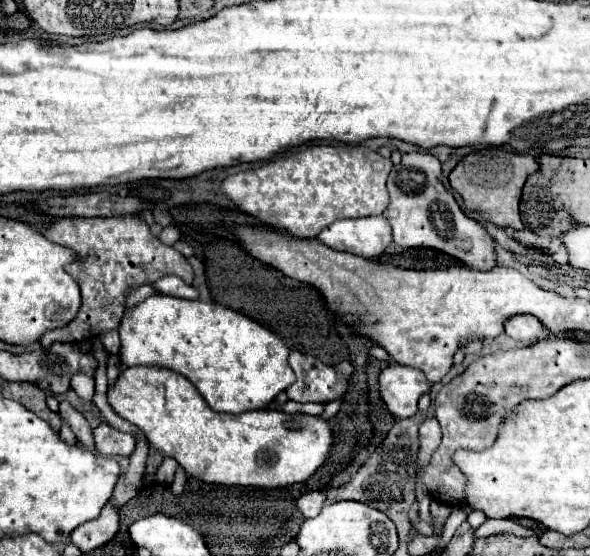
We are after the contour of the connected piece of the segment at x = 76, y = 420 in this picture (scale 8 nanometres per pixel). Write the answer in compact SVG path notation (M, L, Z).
M60 401L60 411L58 411L58 413L60 413L60 417L70 425L70 429L74 431L78 443L80 443L82 447L86 447L86 449L90 449L90 451L96 453L96 449L94 449L94 439L92 439L92 429L90 429L88 421L86 421L68 401Z

